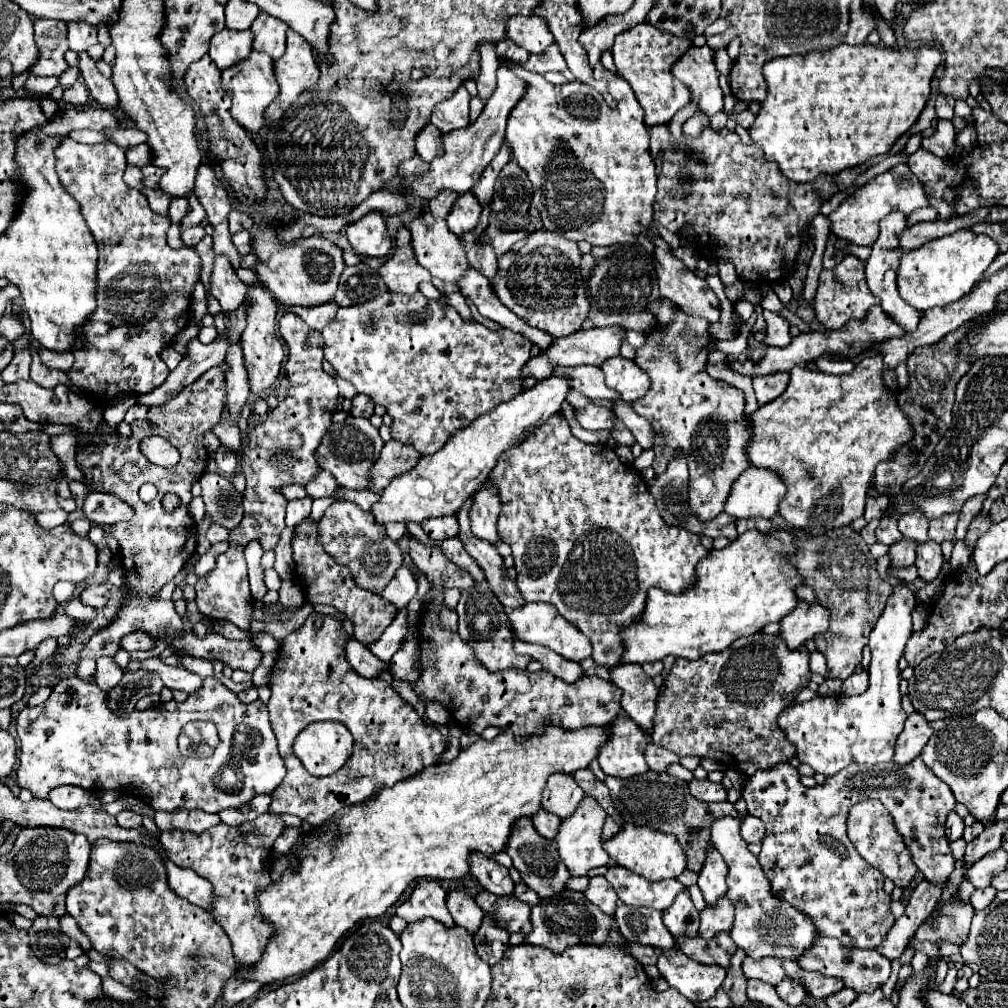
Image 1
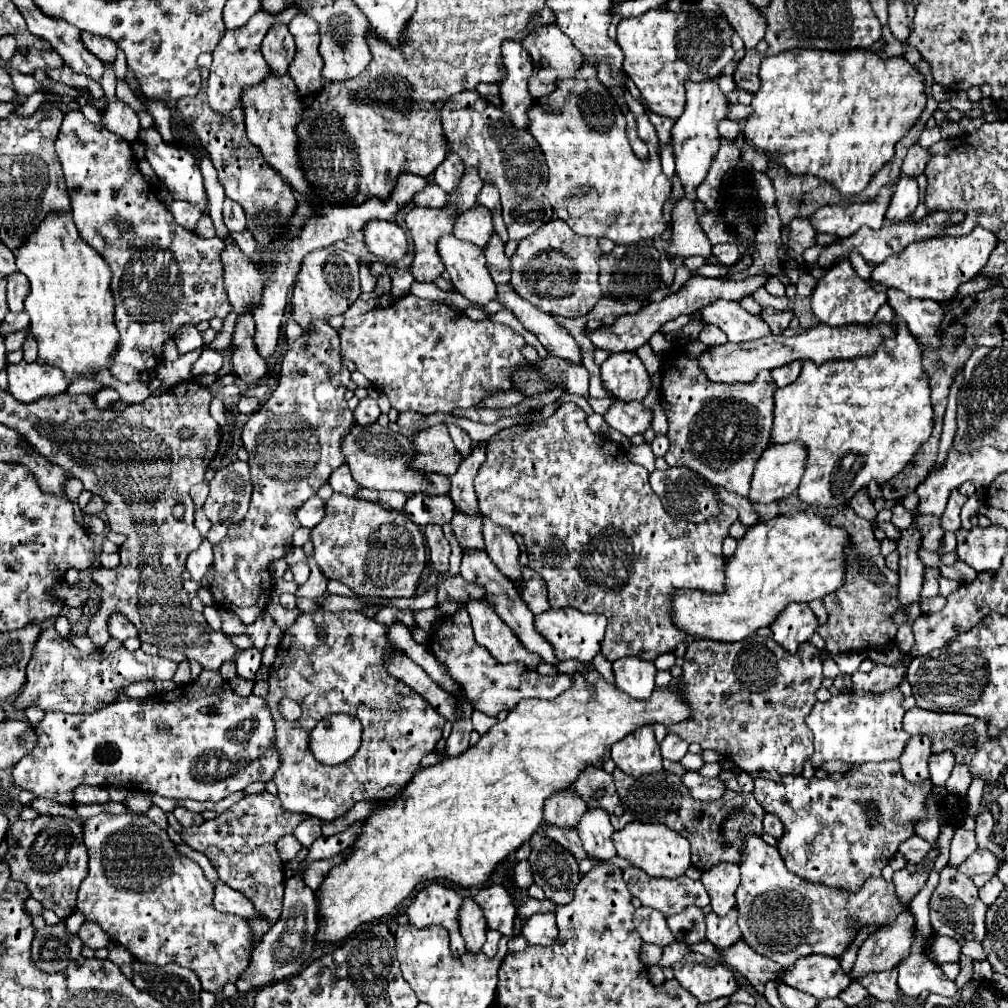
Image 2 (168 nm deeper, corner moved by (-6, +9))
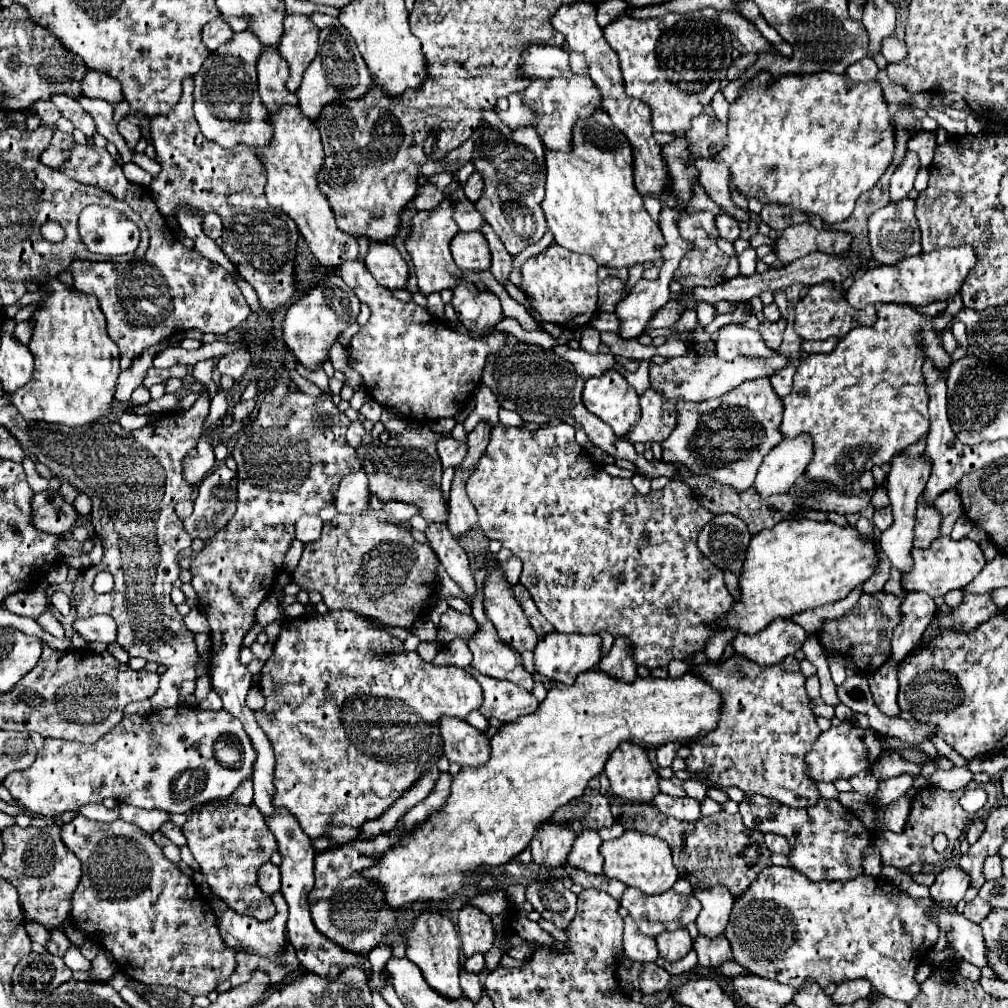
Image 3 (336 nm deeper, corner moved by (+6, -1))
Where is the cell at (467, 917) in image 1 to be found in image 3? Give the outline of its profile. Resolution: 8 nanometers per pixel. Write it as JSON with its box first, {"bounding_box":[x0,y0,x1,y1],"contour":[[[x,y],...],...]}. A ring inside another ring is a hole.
{"bounding_box":[460,973,484,1003],"contour":[[[460,973],[460,985],[462,985],[462,991],[464,995],[476,1003],[480,997],[482,997],[482,991],[484,991],[484,985],[480,983],[480,977],[478,975],[472,975],[472,973]]]}

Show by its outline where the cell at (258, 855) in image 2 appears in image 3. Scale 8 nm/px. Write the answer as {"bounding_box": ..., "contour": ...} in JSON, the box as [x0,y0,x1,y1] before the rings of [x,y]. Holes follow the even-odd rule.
{"bounding_box":[182,801,276,921],"contour":[[[232,801],[204,803],[188,815],[182,825],[182,833],[188,839],[188,847],[212,893],[222,897],[230,909],[258,921],[268,921],[274,917],[276,907],[272,899],[260,891],[256,873],[260,865],[264,865],[276,851],[276,839],[268,833],[268,825],[264,825],[264,817],[260,817],[256,805],[238,805]]]}

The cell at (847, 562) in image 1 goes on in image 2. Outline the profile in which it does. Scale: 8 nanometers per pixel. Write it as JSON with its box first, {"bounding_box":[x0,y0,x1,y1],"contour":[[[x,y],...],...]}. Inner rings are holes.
{"bounding_box":[818,507,898,655],"contour":[[[850,507],[837,511],[830,517],[830,523],[840,525],[848,533],[848,545],[844,547],[844,585],[840,587],[840,601],[824,601],[828,621],[818,629],[818,635],[826,641],[830,655],[866,651],[892,643],[896,627],[888,623],[888,615],[896,611],[898,573],[886,567],[880,553],[880,541],[874,537],[874,525],[856,515]]]}

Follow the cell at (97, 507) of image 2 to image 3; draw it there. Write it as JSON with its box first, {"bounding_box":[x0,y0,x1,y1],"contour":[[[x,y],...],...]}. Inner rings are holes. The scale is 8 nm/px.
{"bounding_box":[32,489,76,535],"contour":[[[52,489],[34,493],[32,497],[32,525],[40,531],[52,535],[64,535],[76,523],[76,509],[68,505],[60,495]]]}

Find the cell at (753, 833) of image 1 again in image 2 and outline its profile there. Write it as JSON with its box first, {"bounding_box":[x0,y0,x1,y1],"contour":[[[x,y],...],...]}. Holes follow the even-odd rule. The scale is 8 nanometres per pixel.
{"bounding_box":[764,813,784,839],"contour":[[[766,813],[766,815],[764,815],[764,831],[766,831],[768,835],[772,835],[772,837],[778,839],[778,835],[784,833],[784,827],[782,827],[780,819],[776,819],[776,815]]]}

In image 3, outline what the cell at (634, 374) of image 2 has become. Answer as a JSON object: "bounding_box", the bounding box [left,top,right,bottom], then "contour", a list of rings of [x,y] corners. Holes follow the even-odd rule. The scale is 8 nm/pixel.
{"bounding_box":[582,369,640,437],"contour":[[[614,369],[588,379],[582,401],[590,413],[612,427],[616,437],[626,437],[630,427],[640,421],[638,395]]]}

